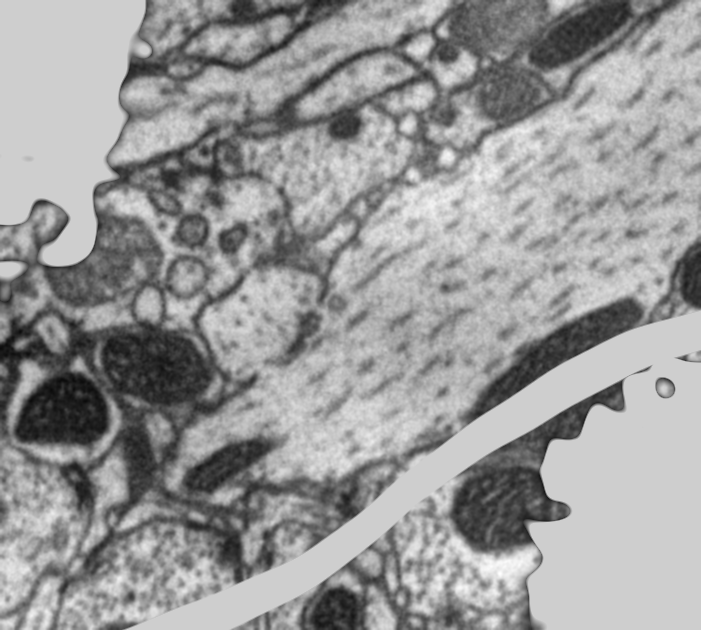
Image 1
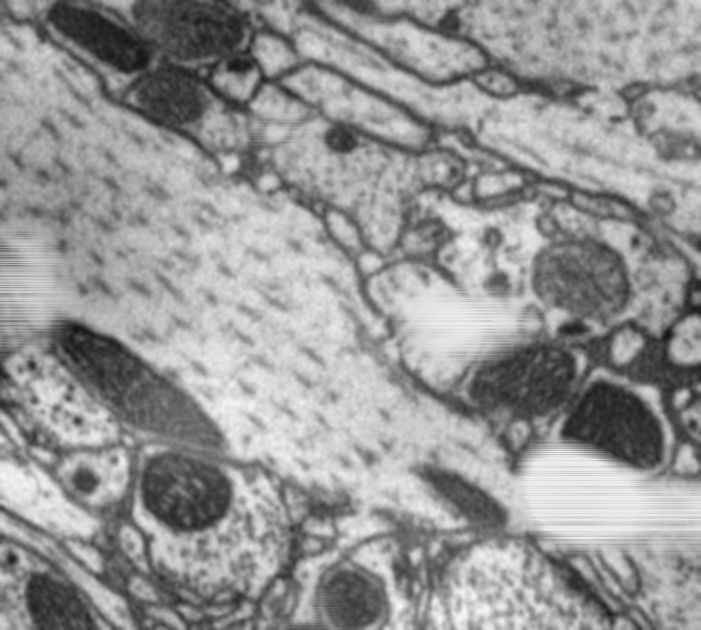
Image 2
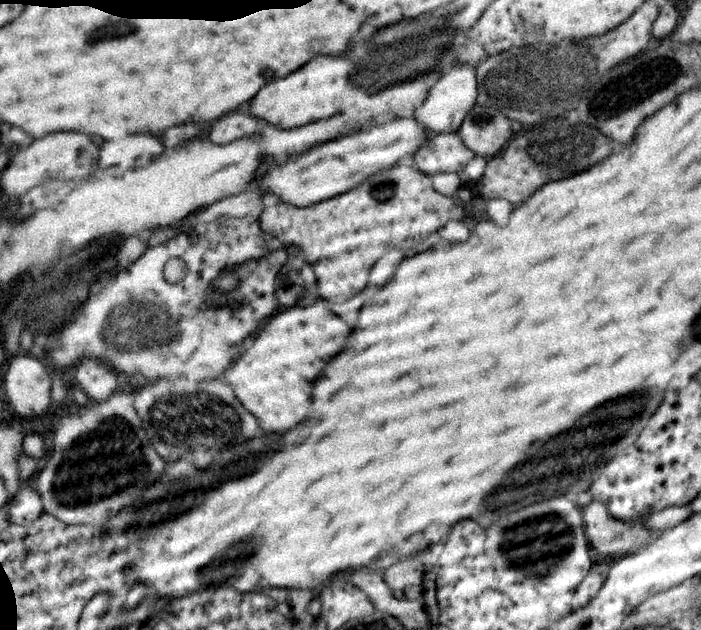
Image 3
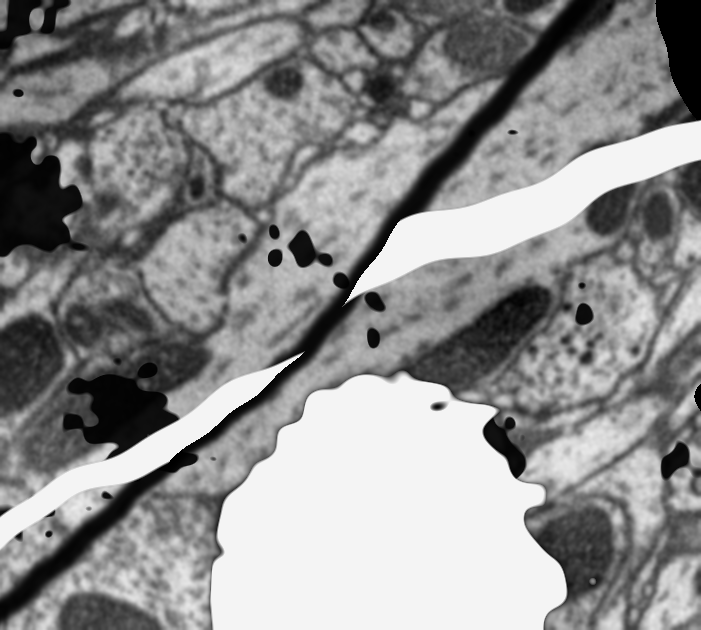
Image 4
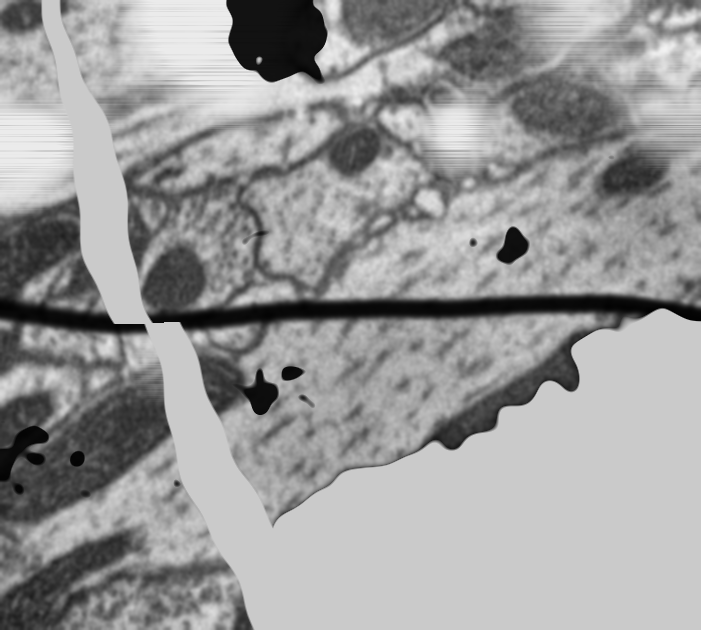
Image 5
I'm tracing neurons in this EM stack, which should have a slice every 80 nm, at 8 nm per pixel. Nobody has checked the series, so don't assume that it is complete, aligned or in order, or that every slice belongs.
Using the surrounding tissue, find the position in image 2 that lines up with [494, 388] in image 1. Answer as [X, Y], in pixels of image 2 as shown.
[181, 399]

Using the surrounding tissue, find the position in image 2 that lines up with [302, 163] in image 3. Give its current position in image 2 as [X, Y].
[423, 116]

